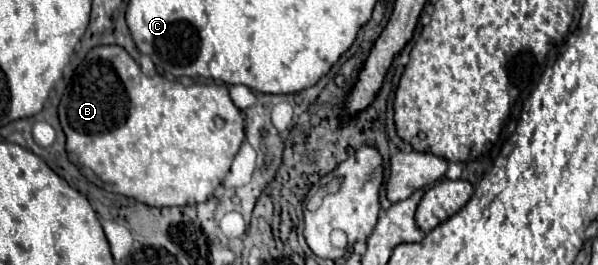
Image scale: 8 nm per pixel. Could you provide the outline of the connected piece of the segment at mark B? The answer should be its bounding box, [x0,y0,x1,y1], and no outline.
[57,45,245,207]

